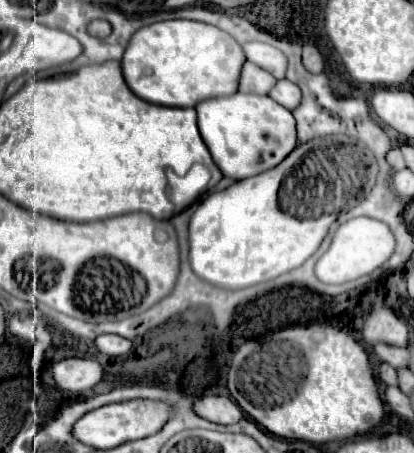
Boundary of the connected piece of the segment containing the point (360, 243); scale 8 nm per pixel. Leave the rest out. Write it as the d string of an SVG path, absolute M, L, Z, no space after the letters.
M353 218L339 226L329 250L319 258L315 274L325 284L345 284L381 268L391 258L393 252L395 236L387 224L373 218Z

